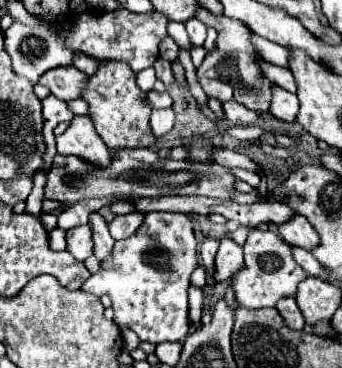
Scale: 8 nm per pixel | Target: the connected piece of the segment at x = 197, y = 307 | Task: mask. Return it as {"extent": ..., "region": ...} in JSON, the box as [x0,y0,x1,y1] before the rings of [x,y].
{"extent":[189,285,203,325],"region":[[[191,285],[189,287],[189,315],[191,315],[193,325],[197,325],[197,321],[201,319],[201,299],[203,299],[201,289]]]}

